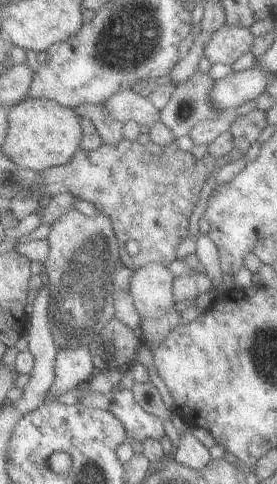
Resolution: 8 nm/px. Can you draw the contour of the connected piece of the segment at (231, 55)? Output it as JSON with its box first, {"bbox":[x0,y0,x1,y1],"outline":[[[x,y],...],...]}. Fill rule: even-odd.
{"bbox":[204,26,253,65],"outline":[[[222,26],[212,33],[212,38],[204,44],[204,57],[210,64],[231,65],[252,46],[253,36],[248,27]]]}

